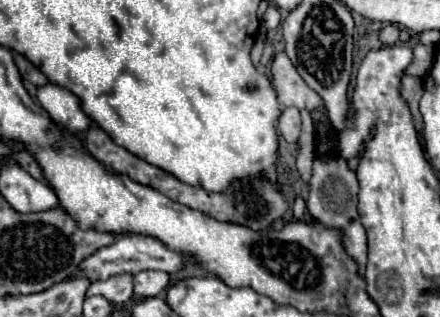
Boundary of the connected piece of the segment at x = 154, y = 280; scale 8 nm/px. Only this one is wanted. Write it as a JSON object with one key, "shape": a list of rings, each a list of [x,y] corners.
{"shape":[[[144,270],[134,276],[134,296],[158,296],[168,288],[170,276],[160,270]]]}

